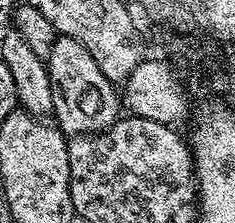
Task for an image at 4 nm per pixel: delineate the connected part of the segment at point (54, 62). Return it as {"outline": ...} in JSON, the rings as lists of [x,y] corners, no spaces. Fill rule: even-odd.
{"outline":[[[58,36],[44,59],[52,82],[52,116],[67,137],[89,136],[116,123],[124,108],[119,89],[118,92],[114,89],[117,88],[115,81],[109,80],[104,70],[96,66],[96,58],[92,58],[76,38]]]}

